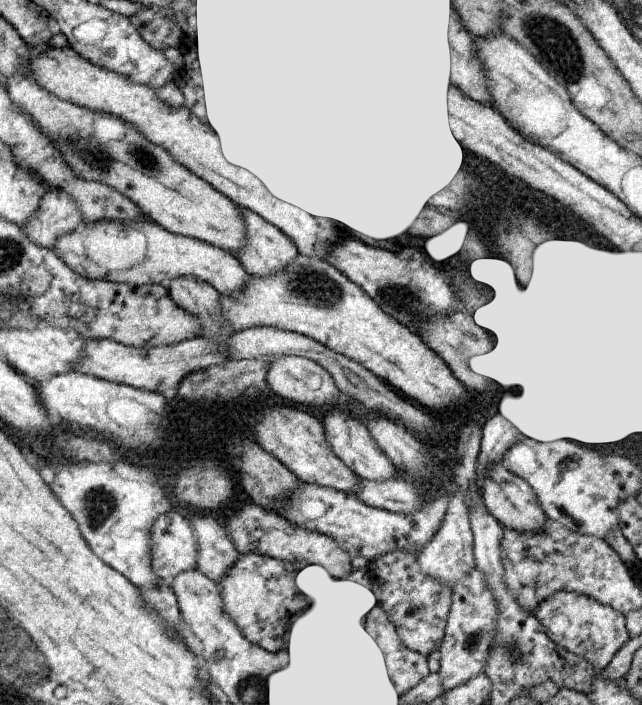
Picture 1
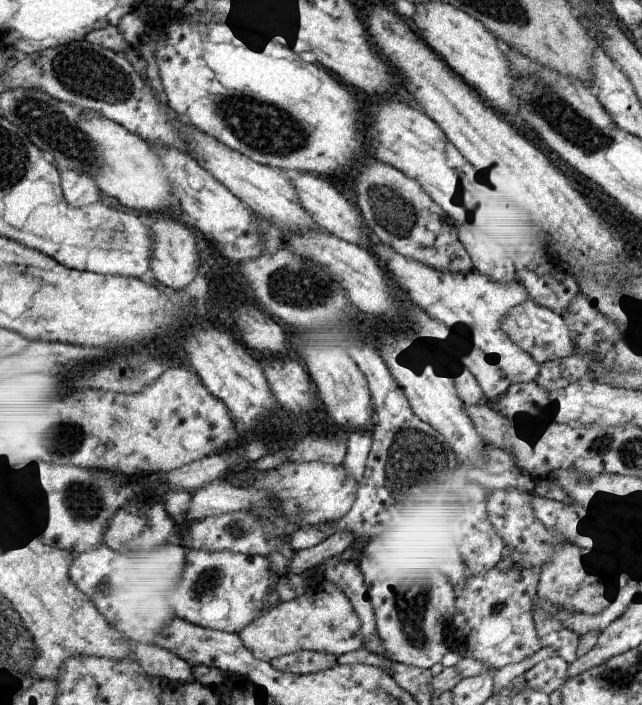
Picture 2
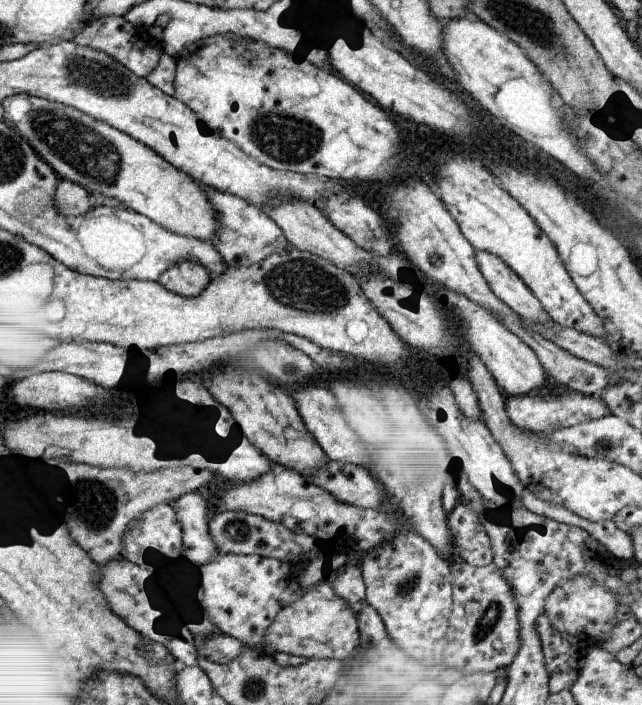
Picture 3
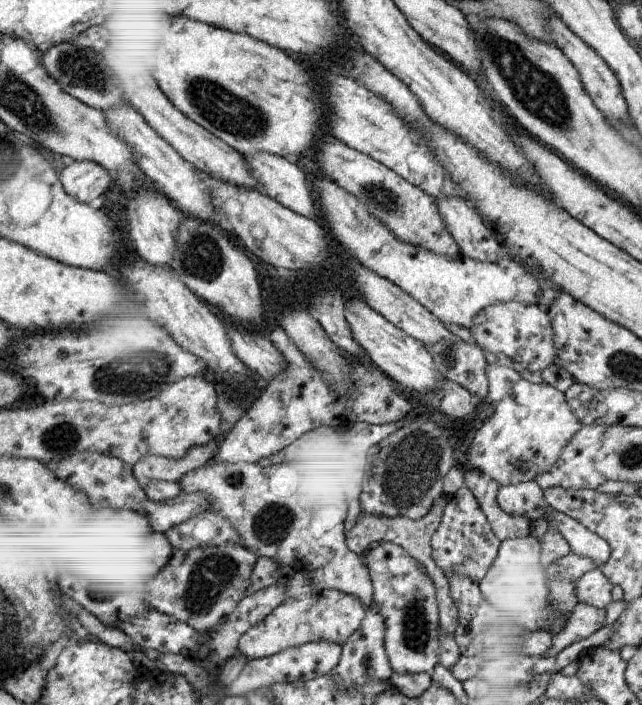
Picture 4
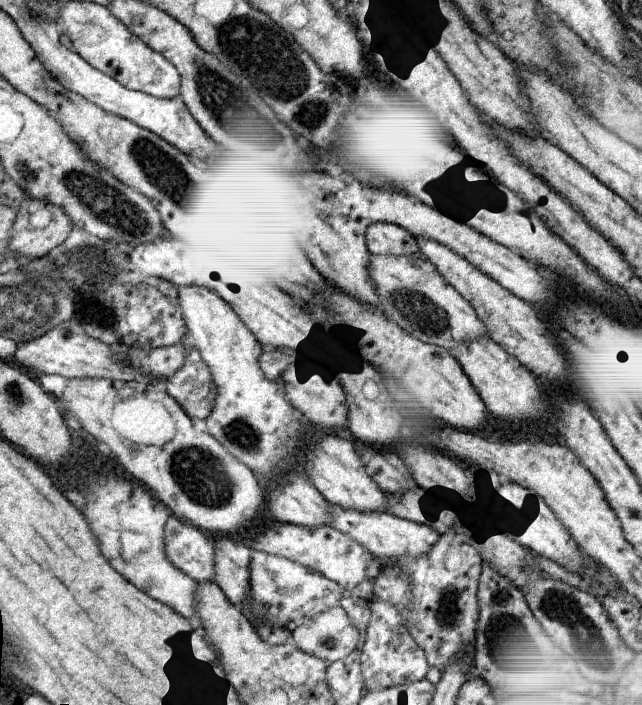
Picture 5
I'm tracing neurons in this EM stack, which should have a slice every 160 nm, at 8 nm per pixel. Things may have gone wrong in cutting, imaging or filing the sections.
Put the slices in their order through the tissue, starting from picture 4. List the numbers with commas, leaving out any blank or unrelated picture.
4, 2, 3, 1, 5

